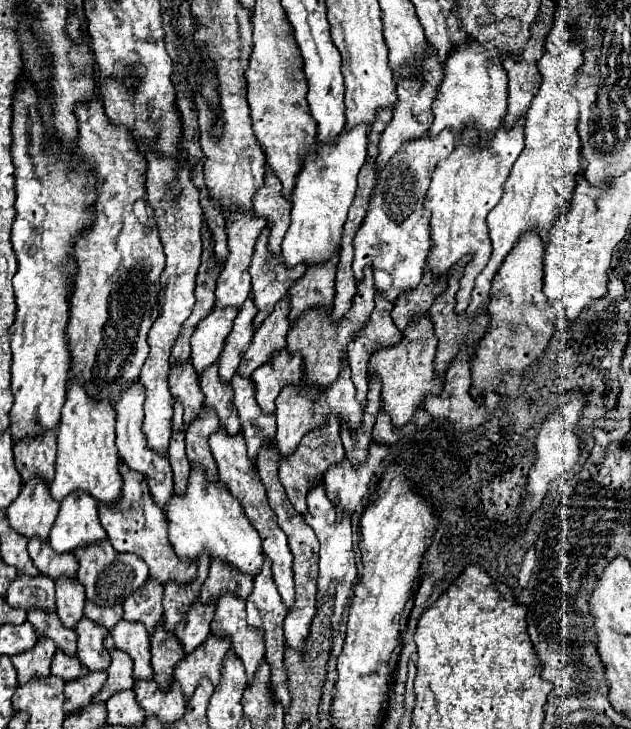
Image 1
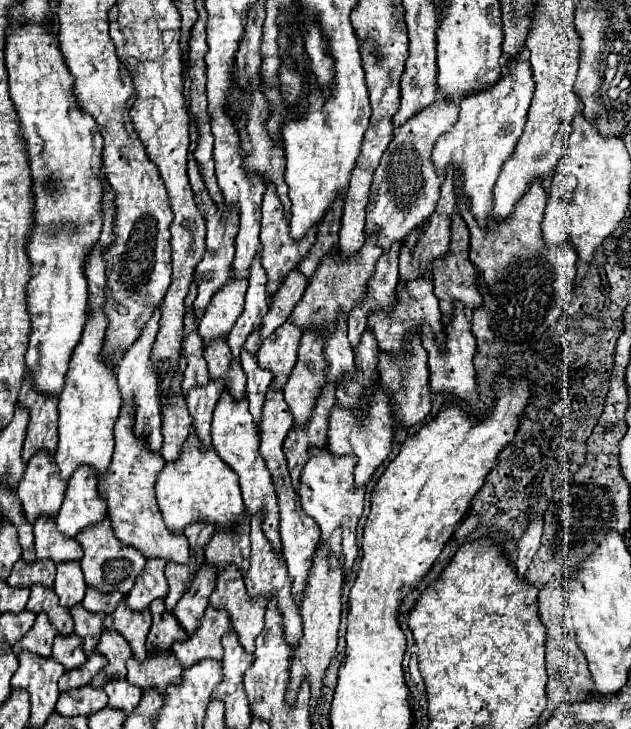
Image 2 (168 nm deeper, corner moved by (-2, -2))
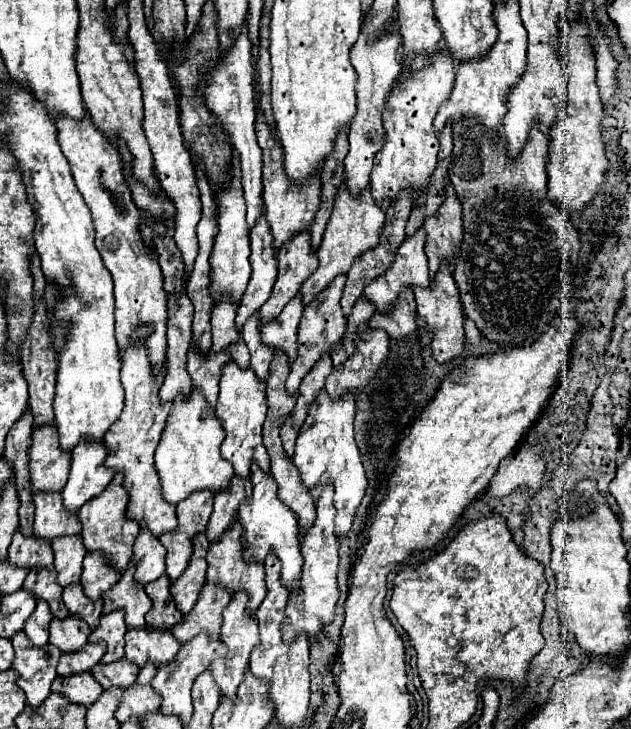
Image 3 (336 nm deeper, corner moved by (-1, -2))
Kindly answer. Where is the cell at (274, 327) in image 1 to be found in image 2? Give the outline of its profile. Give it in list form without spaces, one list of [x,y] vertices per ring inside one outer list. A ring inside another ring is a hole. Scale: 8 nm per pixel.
[[[296,269],[290,271],[290,275],[284,279],[282,287],[280,287],[278,293],[274,295],[272,305],[270,305],[266,317],[262,319],[260,329],[254,331],[254,333],[250,333],[250,337],[246,339],[246,345],[244,345],[244,347],[246,347],[246,351],[248,351],[250,355],[256,355],[258,349],[260,349],[260,345],[262,345],[262,341],[264,341],[268,335],[272,335],[272,333],[290,317],[292,309],[294,309],[296,303],[302,299],[302,293],[306,291],[306,285],[308,285],[308,281],[304,279],[302,273],[298,273]]]

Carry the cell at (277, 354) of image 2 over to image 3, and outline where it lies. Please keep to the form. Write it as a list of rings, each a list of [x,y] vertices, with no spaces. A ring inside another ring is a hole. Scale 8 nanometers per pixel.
[[[297,295],[297,299],[285,305],[285,311],[281,311],[281,315],[273,319],[273,323],[265,323],[265,327],[261,327],[263,343],[275,349],[283,349],[289,355],[289,361],[297,357],[297,327],[301,313],[303,313],[303,303],[301,295]]]

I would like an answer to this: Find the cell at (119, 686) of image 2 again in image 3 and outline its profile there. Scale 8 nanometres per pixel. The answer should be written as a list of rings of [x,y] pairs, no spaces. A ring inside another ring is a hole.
[[[125,657],[119,659],[119,661],[113,661],[113,663],[97,663],[97,667],[93,667],[93,677],[101,683],[103,689],[109,689],[109,687],[131,687],[137,679],[137,673],[139,673],[139,667],[135,663],[129,663]]]

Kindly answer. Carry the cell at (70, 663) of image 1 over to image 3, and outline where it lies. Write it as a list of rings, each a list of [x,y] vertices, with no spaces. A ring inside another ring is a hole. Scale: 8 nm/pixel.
[[[73,615],[65,619],[53,619],[49,625],[49,643],[57,645],[63,653],[81,649],[89,641],[89,635],[89,625],[83,619],[73,619]]]

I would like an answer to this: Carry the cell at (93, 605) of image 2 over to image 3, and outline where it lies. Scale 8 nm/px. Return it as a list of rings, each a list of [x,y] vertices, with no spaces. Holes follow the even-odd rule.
[[[87,555],[83,561],[83,575],[81,585],[89,599],[99,599],[107,589],[111,589],[121,575],[101,559],[101,555]]]

